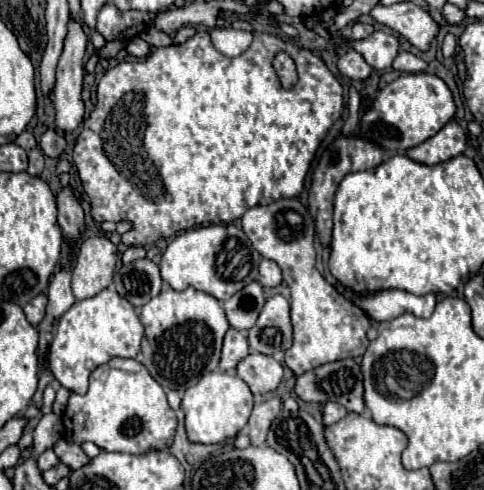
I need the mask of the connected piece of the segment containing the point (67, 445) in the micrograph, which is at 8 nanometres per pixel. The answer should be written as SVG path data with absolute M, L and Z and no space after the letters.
M59 440L55 444L55 452L59 454L61 462L71 466L71 470L77 470L77 468L83 468L85 464L91 462L91 458L81 450L79 444L73 444L73 442L67 442L67 440Z

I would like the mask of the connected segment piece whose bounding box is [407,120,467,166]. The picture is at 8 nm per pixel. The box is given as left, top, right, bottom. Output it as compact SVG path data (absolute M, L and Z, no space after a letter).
M451 120L435 136L431 136L429 140L425 140L419 146L409 148L407 156L415 162L433 166L433 164L441 164L449 158L463 154L465 144L467 144L467 138L465 138L463 128L455 120Z

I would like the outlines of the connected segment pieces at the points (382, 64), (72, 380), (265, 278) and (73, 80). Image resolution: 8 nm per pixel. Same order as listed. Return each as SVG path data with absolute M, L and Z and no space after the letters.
M375 30L365 40L359 40L359 42L349 40L349 42L341 42L339 46L349 46L357 50L359 54L363 54L365 62L375 70L389 70L393 58L399 52L399 40L393 34L381 32L381 30Z
M105 288L95 298L77 300L67 314L61 316L61 322L55 330L55 338L51 342L49 368L55 380L65 386L69 392L85 394L89 386L89 374L107 364L111 358L135 358L141 352L143 340L143 324L135 314L135 308L121 298L115 290Z
M263 260L259 266L259 282L261 286L267 286L267 288L279 286L283 282L281 268L273 260Z
M69 20L67 22L67 36L65 36L65 46L63 54L57 64L57 84L55 84L55 94L53 94L53 104L57 108L57 130L61 132L73 132L79 122L83 120L83 100L81 100L81 90L83 90L83 56L87 50L87 34L83 32L83 22L81 20Z

